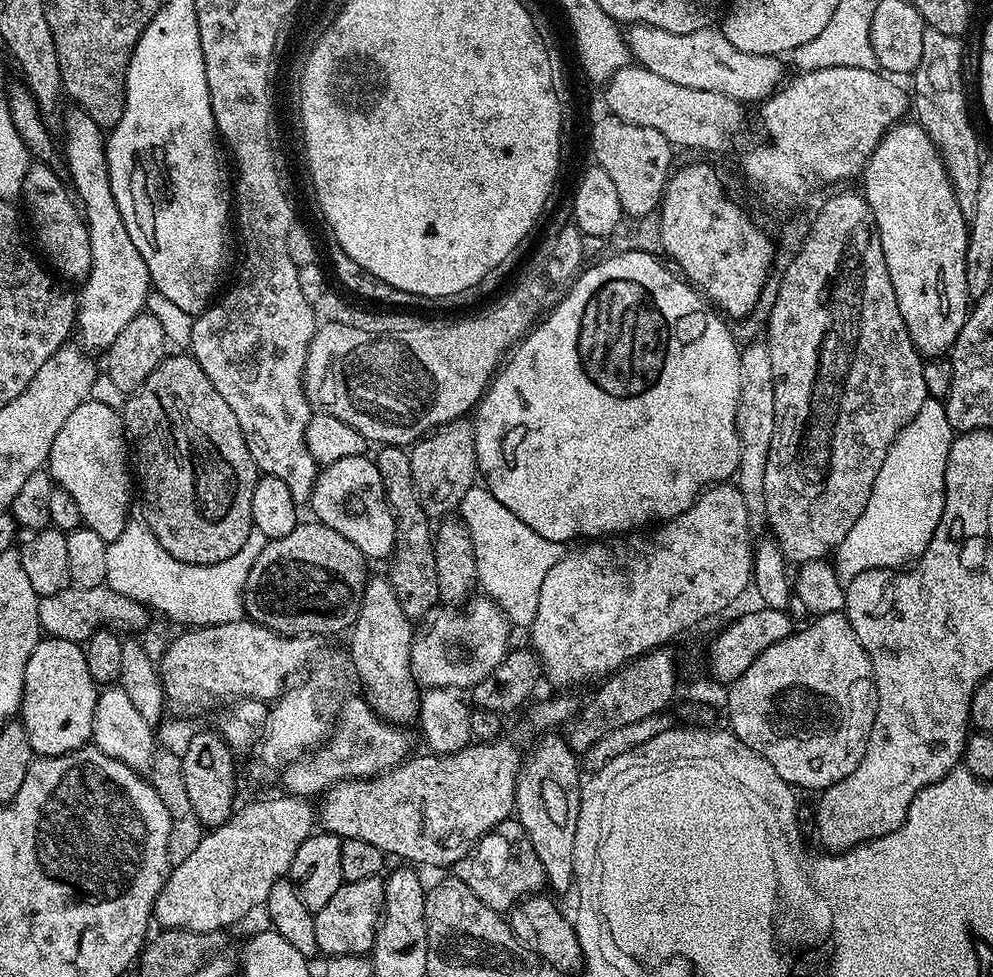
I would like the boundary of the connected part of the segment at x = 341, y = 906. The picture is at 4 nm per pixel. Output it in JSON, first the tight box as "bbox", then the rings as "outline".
{"bbox":[314,876,384,957],"outline":[[[371,876],[361,880],[349,880],[341,886],[338,894],[315,912],[314,938],[318,938],[320,952],[325,957],[368,956],[376,945],[376,931],[384,911],[384,880]]]}

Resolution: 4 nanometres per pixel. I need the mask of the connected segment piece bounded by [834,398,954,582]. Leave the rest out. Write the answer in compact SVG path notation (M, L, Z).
M936 398L927 400L922 410L918 410L912 421L896 435L894 442L888 447L882 470L878 470L878 478L874 478L874 490L870 490L870 502L866 502L866 510L862 510L858 522L850 526L850 534L846 534L846 538L842 538L842 542L836 547L834 567L841 581L853 580L855 576L871 568L900 570L919 560L928 548L930 538L944 513L946 458L950 454L953 439L950 418L946 418L943 403Z

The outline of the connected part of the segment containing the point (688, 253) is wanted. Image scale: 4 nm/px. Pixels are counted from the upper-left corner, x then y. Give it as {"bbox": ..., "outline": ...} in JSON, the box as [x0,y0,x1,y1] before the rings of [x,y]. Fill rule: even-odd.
{"bbox":[658,164,774,317],"outline":[[[688,164],[679,168],[669,175],[658,209],[660,248],[673,260],[671,263],[679,269],[683,279],[707,297],[725,317],[748,316],[774,268],[773,237],[768,237],[724,193],[720,176],[710,165]]]}

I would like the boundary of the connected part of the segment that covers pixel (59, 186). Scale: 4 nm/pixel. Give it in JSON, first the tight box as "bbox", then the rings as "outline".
{"bbox":[20,162,92,285],"outline":[[[32,162],[26,170],[20,196],[22,201],[24,200],[23,211],[26,216],[26,211],[28,211],[28,216],[32,219],[32,228],[36,231],[36,240],[40,243],[41,250],[44,251],[43,259],[47,261],[50,268],[50,263],[52,263],[51,271],[69,285],[83,285],[84,280],[90,274],[92,265],[90,234],[69,185],[61,176],[54,174],[54,170],[50,170],[39,162]]]}

